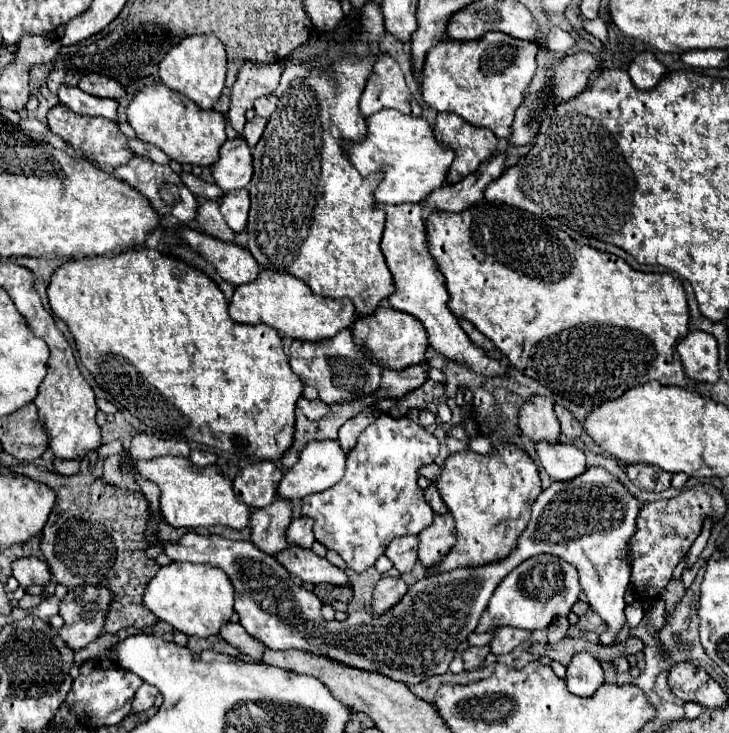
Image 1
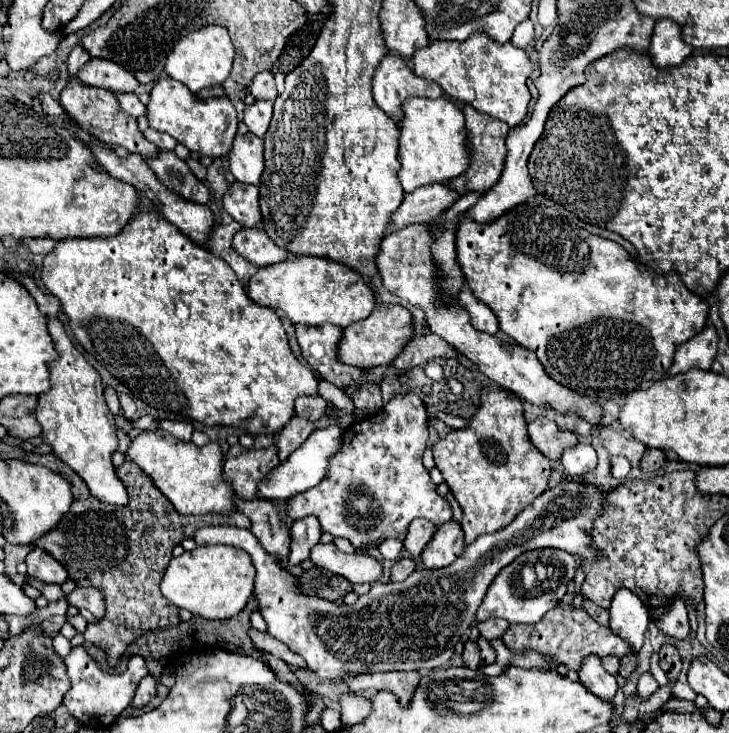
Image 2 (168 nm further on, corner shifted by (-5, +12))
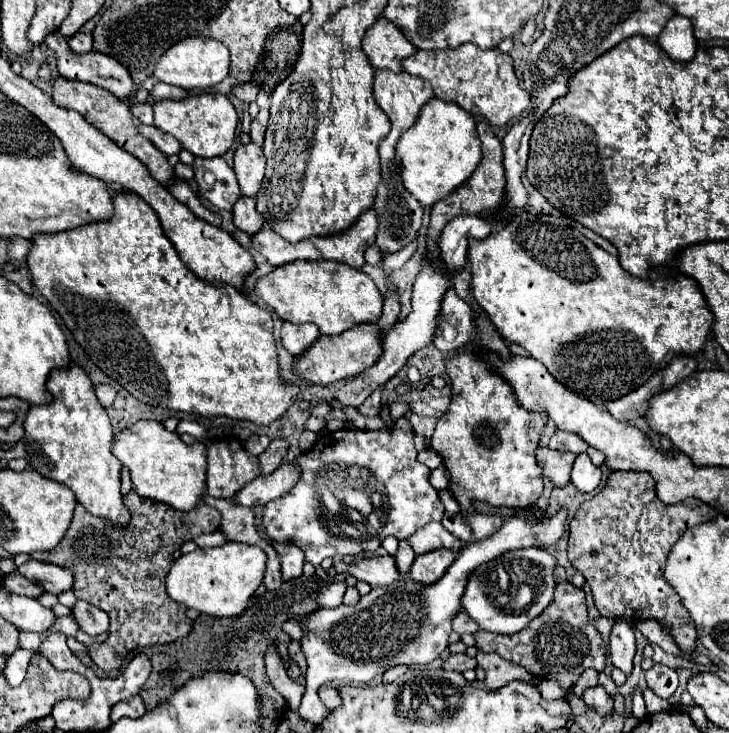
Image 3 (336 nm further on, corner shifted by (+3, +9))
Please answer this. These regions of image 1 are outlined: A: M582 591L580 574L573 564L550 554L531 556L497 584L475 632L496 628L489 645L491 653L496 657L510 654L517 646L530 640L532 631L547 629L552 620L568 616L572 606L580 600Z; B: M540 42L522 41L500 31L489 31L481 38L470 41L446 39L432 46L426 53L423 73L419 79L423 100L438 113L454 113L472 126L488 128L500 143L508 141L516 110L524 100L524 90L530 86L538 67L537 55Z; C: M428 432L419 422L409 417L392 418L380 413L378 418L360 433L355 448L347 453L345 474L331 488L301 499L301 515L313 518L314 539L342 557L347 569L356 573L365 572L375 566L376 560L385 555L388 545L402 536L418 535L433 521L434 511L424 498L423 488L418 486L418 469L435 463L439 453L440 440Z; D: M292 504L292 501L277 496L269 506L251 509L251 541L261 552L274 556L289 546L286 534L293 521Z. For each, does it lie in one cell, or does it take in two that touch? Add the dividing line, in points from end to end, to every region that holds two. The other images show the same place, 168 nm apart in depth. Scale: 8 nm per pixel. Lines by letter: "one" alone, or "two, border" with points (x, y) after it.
A: two, border (496, 629), (499, 626), (513, 626), (531, 631)
B: one
C: one
D: one

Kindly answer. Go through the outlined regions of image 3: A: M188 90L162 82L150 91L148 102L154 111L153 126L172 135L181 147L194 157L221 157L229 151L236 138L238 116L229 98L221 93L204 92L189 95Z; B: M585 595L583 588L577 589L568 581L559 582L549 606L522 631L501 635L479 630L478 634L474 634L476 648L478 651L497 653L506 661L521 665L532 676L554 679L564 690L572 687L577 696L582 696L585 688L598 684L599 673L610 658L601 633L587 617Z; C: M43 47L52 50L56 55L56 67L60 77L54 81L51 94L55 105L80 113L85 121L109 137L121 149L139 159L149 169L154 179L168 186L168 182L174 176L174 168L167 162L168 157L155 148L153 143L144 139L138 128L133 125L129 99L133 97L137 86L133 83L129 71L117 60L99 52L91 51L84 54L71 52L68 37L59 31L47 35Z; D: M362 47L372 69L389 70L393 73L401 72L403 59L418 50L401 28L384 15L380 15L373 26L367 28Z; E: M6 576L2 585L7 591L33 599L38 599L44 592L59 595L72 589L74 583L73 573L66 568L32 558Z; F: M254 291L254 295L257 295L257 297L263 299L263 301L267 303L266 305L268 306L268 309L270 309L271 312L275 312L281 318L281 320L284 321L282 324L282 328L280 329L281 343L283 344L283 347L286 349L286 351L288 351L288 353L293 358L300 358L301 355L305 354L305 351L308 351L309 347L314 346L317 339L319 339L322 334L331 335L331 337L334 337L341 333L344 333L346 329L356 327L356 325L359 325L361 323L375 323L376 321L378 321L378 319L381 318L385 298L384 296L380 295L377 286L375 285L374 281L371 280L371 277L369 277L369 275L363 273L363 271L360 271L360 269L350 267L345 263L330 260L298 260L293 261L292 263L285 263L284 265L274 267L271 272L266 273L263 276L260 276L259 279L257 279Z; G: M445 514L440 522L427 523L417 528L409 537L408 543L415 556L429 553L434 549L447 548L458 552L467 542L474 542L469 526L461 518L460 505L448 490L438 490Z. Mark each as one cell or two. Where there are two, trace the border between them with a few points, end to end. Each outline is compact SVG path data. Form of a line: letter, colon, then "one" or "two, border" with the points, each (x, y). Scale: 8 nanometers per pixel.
A: two, border (189, 96), (180, 99), (158, 98), (151, 103)
B: two, border (600, 671), (589, 667), (572, 686)
C: two, border (60, 77), (97, 84), (118, 98), (128, 101)
D: one
E: two, border (16, 571), (27, 579), (36, 582), (44, 591)
F: two, border (284, 322), (312, 322), (322, 333)
G: two, border (440, 521), (446, 530), (464, 543)

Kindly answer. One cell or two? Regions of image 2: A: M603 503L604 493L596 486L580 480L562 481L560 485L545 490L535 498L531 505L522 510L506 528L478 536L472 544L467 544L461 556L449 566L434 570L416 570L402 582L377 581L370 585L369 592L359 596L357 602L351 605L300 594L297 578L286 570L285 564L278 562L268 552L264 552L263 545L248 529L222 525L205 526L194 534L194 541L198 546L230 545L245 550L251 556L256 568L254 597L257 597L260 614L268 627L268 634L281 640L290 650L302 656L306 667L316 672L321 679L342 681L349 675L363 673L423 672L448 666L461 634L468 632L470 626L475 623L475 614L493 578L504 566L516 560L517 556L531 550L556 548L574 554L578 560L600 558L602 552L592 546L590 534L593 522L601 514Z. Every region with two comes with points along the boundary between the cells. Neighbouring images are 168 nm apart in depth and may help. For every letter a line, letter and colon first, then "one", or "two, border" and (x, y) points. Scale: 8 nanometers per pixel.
A: one

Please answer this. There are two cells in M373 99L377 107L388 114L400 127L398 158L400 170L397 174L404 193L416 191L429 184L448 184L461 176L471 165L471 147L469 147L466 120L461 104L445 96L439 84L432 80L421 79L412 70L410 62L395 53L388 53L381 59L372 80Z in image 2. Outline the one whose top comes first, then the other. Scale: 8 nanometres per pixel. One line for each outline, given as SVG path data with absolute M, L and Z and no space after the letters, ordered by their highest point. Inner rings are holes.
M390 52L381 59L373 76L372 94L377 107L388 114L397 125L404 119L402 106L408 98L435 99L445 95L439 84L416 76L410 62Z
M442 95L439 98L412 97L403 104L404 119L400 122L400 137L398 141L398 158L400 170L397 174L404 193L416 191L419 187L429 184L448 184L457 176L461 176L471 165L471 147L469 147L466 120L461 104L451 101L449 97Z

